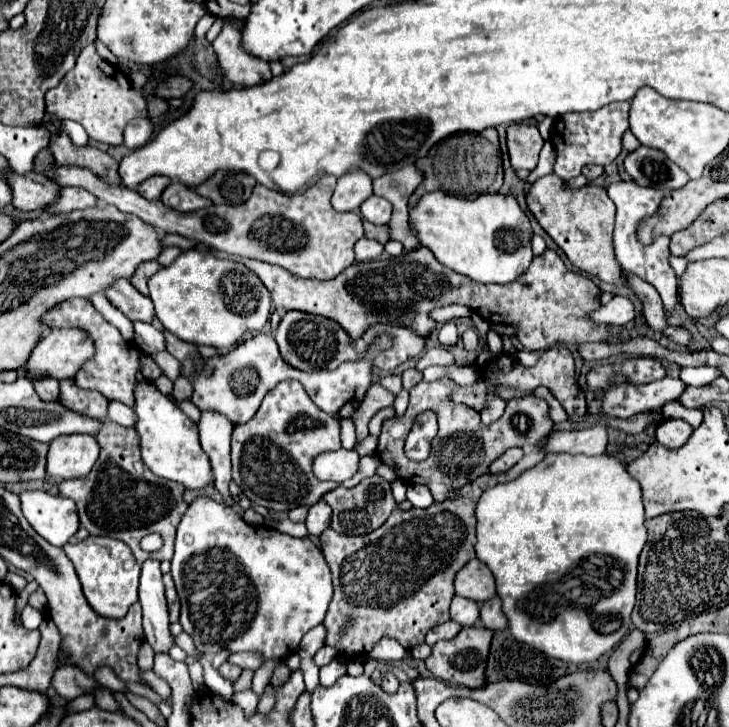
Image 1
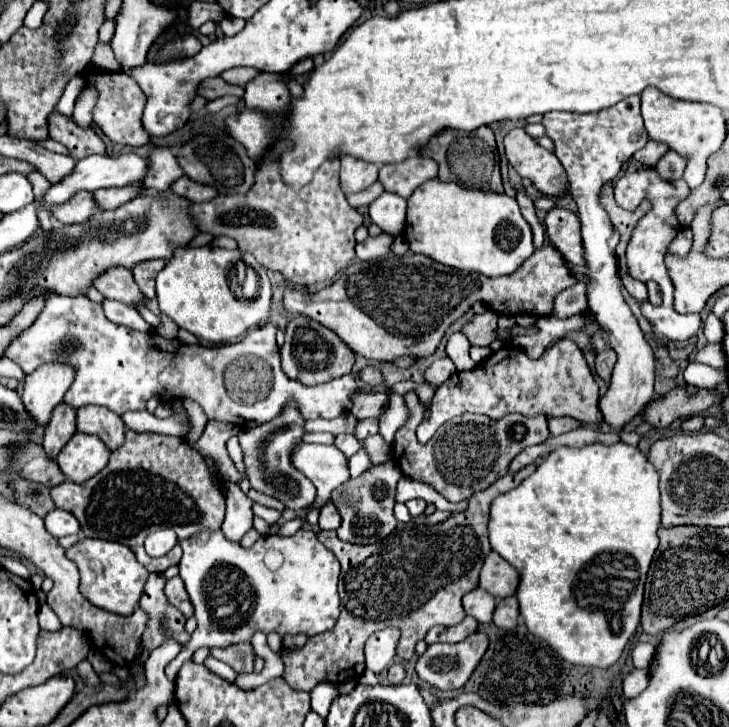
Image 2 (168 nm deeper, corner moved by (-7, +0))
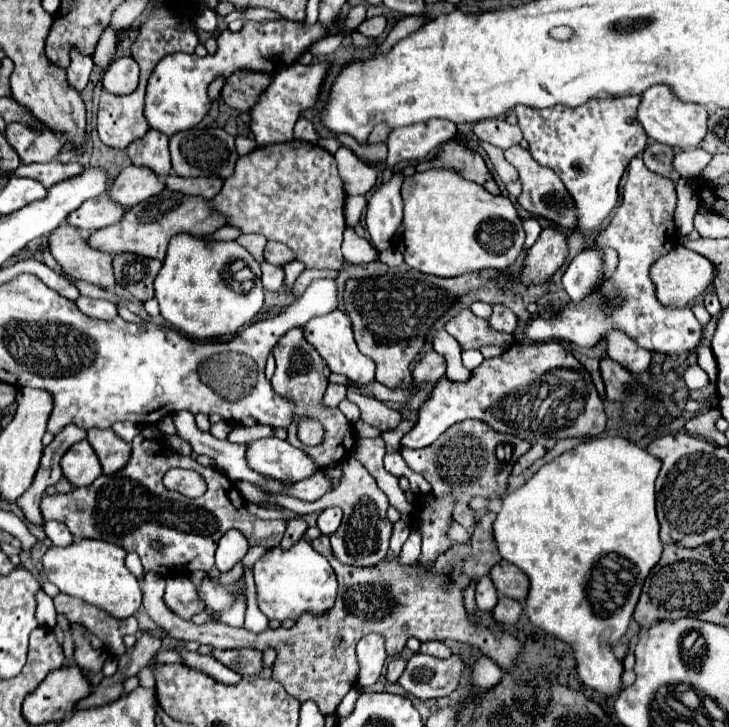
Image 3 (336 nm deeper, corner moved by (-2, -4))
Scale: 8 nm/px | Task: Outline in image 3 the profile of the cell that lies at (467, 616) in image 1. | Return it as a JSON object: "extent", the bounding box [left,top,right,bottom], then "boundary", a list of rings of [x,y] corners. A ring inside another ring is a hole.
{"extent":[475,577,497,613],"boundary":[[[483,577],[483,579],[477,583],[475,601],[477,601],[477,609],[483,611],[483,613],[491,613],[493,607],[497,605],[497,591],[495,591],[493,583],[489,581],[489,577]]]}

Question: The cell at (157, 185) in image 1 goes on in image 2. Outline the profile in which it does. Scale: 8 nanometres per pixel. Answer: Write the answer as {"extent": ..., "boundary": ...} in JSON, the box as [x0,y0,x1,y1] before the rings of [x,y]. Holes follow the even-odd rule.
{"extent":[142,147,184,191],"boundary":[[[154,147],[148,155],[148,171],[142,179],[146,189],[154,191],[168,191],[170,183],[174,179],[180,179],[184,175],[182,167],[178,167],[178,161],[174,153],[168,147]]]}

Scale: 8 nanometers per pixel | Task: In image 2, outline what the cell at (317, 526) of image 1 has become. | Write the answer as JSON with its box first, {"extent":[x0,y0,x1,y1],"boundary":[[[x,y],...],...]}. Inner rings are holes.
{"extent":[320,501,340,529],"boundary":[[[330,501],[320,511],[320,529],[338,529],[338,527],[340,527],[340,513]]]}

